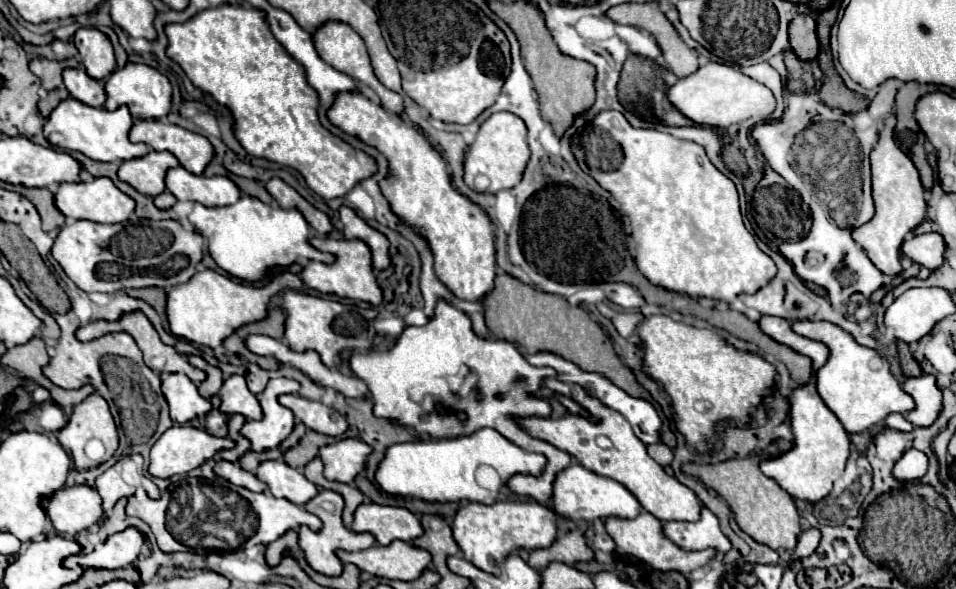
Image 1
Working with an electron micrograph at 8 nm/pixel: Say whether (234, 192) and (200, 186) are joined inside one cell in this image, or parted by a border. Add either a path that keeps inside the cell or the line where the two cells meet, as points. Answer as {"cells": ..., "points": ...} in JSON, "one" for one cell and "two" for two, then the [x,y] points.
{"cells":"one","points":[[212,194]]}

